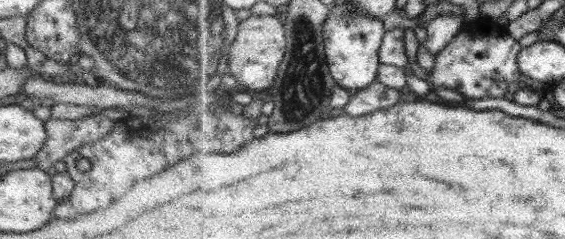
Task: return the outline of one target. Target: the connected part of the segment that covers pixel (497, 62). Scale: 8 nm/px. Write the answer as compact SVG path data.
M483 19L468 24L440 53L434 55L434 67L428 71L432 89L438 86L452 89L465 99L503 98L510 83L520 81L518 55L523 47L496 21Z

